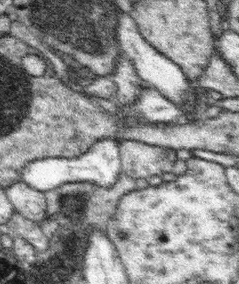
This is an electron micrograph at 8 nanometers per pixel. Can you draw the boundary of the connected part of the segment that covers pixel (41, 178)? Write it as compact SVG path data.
M113 138L97 140L88 152L78 158L43 158L29 162L22 170L21 180L31 188L47 192L65 183L75 181L77 183L89 183L99 187L111 188L121 176L122 164L118 142Z

